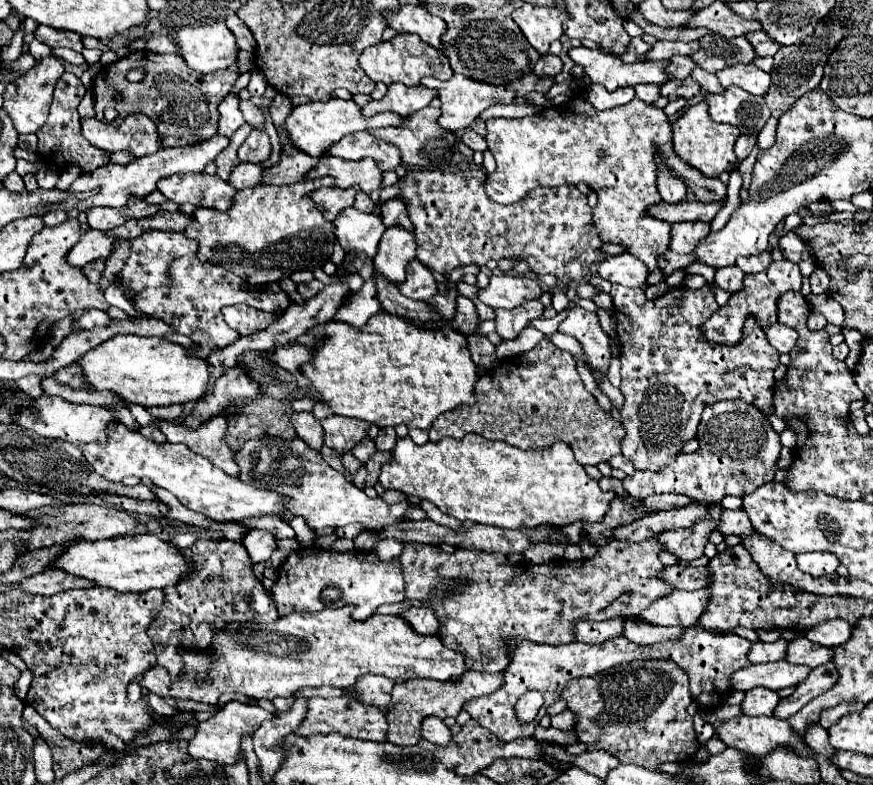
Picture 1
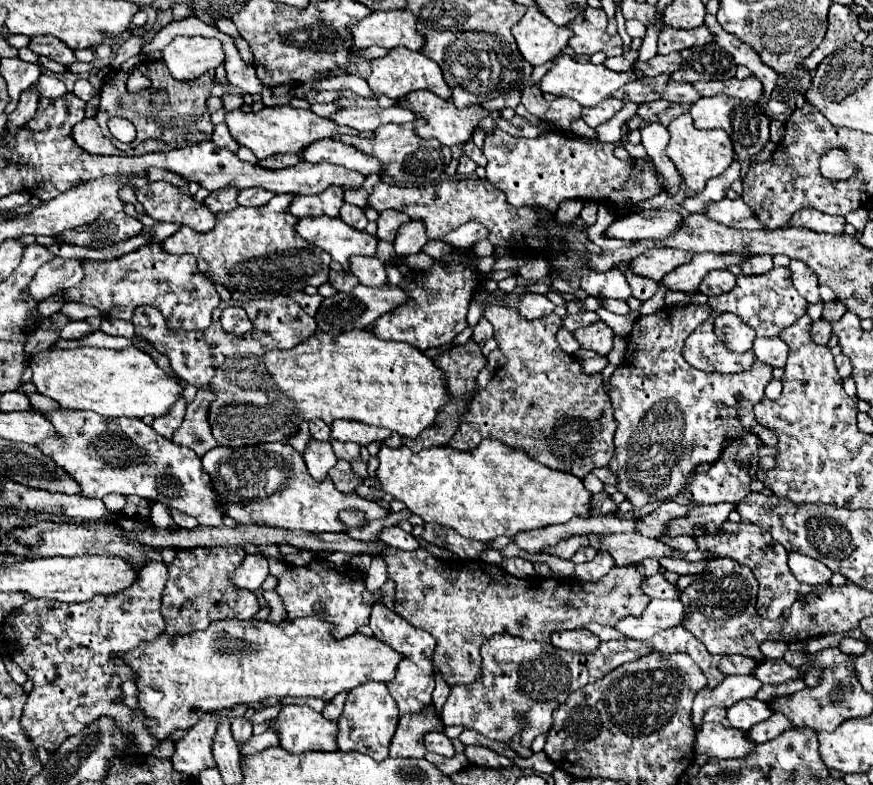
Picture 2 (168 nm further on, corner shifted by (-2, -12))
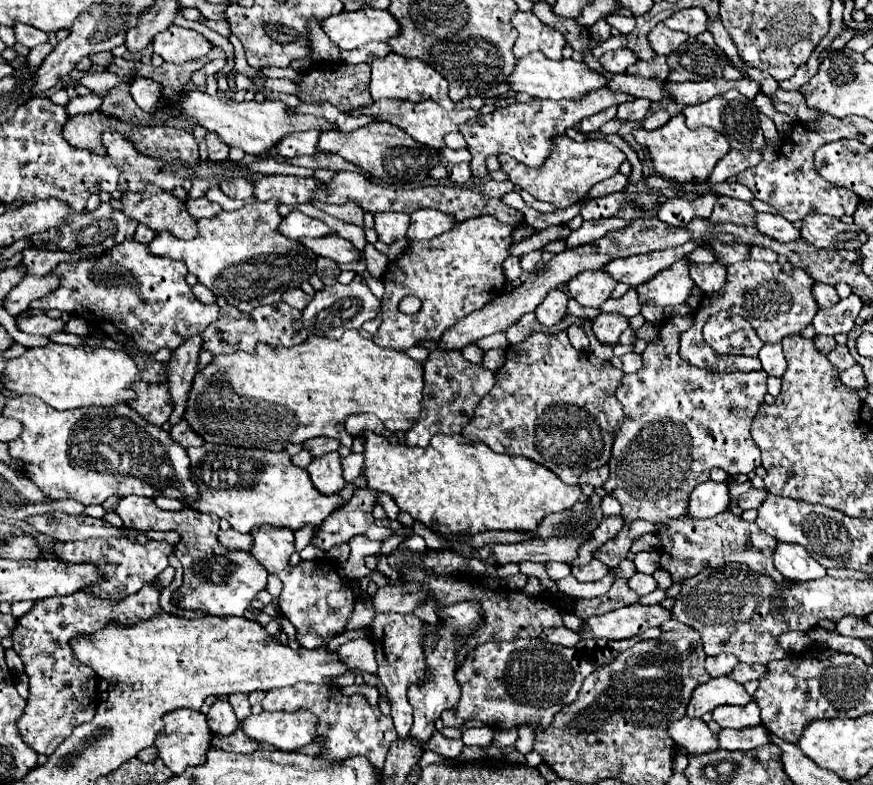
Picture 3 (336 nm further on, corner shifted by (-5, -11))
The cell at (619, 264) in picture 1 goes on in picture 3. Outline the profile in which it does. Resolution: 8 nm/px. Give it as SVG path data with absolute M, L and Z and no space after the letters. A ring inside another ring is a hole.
M582 271L566 283L566 289L572 299L586 307L600 307L614 291L616 281L608 279L604 271Z

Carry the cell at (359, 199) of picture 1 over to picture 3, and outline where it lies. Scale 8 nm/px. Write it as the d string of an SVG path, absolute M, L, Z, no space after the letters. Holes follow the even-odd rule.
M313 200L311 204L323 211L327 211L330 215L346 221L346 223L354 223L354 225L360 225L362 227L362 217L364 217L364 211L362 207L358 207L356 203L344 203L344 205L328 205L318 200Z

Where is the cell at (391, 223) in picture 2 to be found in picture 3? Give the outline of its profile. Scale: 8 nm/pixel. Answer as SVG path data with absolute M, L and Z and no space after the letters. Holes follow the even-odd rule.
M384 211L374 215L374 229L378 233L378 239L386 245L392 245L394 241L404 239L408 225L410 225L410 217L406 213Z

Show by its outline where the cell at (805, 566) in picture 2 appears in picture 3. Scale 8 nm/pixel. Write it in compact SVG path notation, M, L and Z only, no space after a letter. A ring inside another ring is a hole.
M778 543L772 555L774 567L786 577L796 581L820 579L826 575L826 569L808 555L808 551L798 543Z

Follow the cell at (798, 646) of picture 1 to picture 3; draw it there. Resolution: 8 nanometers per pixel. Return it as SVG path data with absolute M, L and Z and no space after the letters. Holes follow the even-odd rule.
M738 663L728 677L734 679L736 683L748 683L752 679L760 679L760 675L764 675L764 665L748 665L748 663Z

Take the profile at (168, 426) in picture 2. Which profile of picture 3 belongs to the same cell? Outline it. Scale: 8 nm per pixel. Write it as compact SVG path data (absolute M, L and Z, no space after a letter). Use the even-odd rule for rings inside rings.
M190 337L186 343L182 343L172 359L166 363L168 365L168 385L172 385L172 399L174 399L174 411L168 419L170 425L176 425L182 419L186 399L192 387L192 379L196 375L196 365L198 365L198 355L202 349L202 337Z

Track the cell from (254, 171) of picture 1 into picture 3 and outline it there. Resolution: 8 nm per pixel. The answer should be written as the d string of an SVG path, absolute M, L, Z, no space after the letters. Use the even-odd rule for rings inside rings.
M200 197L200 199L188 199L188 201L186 201L186 211L188 211L194 219L202 219L202 217L218 215L222 209L218 207L218 203L212 203L212 201L208 201L206 197Z

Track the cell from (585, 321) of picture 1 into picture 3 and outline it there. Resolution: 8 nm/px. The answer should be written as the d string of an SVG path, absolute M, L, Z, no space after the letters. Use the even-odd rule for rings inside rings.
M600 313L592 323L596 337L602 343L610 343L610 345L616 345L622 331L628 329L628 319L620 313Z

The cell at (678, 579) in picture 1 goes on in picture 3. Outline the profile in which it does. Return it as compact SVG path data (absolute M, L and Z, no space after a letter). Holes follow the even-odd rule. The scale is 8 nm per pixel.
M644 573L632 575L632 577L628 579L628 583L630 583L632 591L636 591L638 595L648 595L648 593L652 593L652 591L656 589L654 577L652 577L652 575L644 575Z

